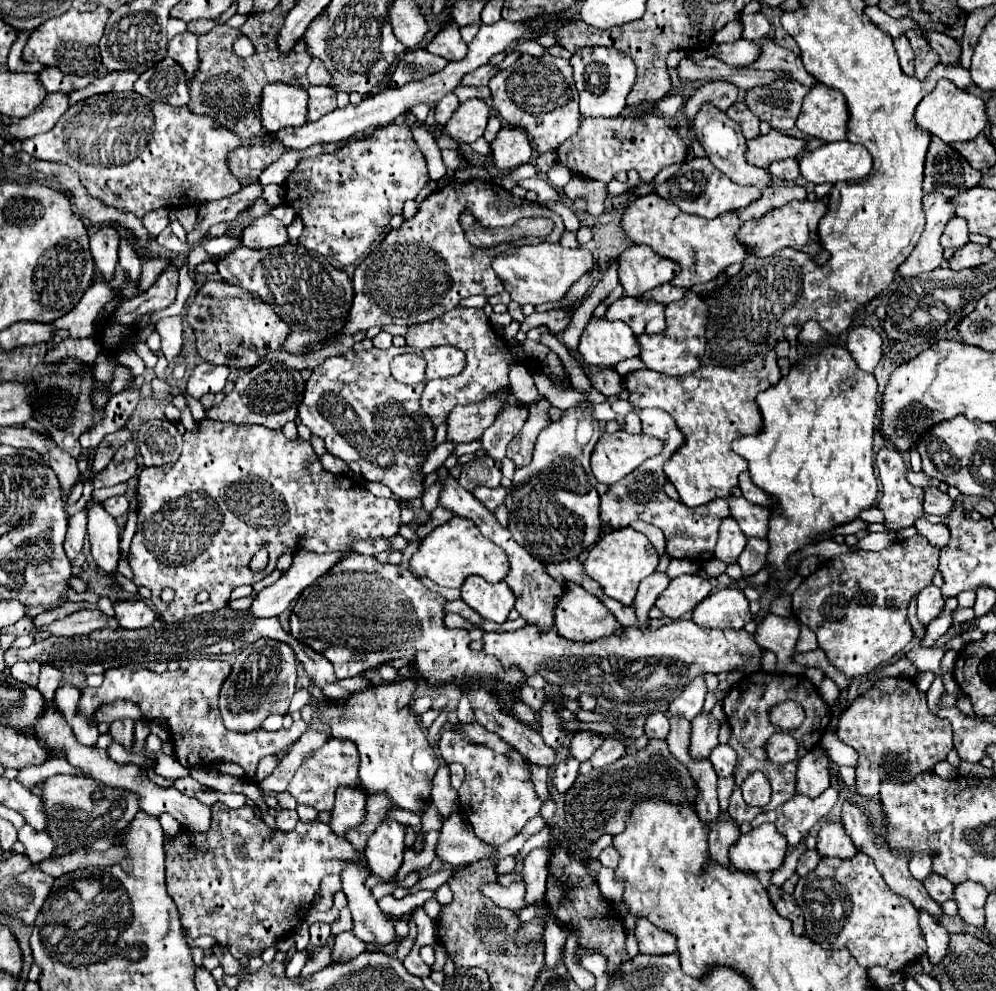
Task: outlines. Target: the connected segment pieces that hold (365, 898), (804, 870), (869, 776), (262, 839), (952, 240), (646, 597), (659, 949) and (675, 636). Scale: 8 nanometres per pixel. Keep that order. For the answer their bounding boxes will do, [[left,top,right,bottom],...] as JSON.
[[342,864,396,946],[796,850,820,878],[836,676,952,800],[164,802,356,960],[940,216,968,248],[634,572,670,624],[634,918,676,954],[484,620,760,718]]

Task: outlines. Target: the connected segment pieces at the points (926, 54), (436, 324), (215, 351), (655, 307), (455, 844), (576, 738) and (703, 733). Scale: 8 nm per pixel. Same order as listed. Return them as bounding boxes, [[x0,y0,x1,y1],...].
[[906,32,940,80],[406,308,540,428],[184,280,290,368],[606,296,666,332],[436,812,496,864],[570,730,604,762],[690,714,718,758]]

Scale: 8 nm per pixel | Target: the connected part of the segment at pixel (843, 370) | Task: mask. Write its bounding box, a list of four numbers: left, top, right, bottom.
[732,344,878,594]

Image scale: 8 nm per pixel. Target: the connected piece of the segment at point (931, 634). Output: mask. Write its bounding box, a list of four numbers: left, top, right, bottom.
[922,610,952,646]

